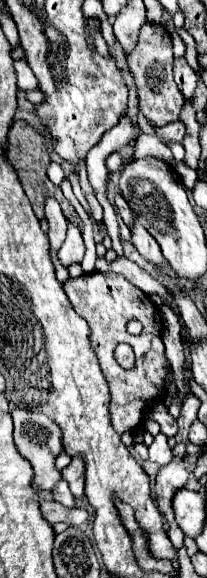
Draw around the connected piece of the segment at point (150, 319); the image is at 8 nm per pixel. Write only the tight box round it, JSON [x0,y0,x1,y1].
[63,272,171,434]

